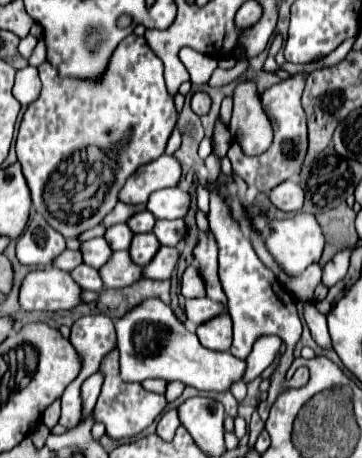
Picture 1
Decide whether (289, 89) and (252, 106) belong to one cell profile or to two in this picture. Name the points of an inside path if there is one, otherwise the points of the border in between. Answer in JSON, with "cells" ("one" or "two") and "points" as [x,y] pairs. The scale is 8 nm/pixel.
{"cells":"two","points":[[232,142],[240,146],[246,156],[265,154],[266,150],[272,145],[274,139],[272,123],[263,107],[261,95]]}

